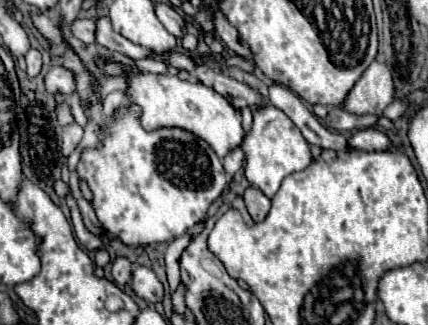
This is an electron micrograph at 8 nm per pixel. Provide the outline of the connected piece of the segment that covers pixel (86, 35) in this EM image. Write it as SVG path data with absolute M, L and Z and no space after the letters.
M74 19L70 31L84 43L94 43L94 19Z

